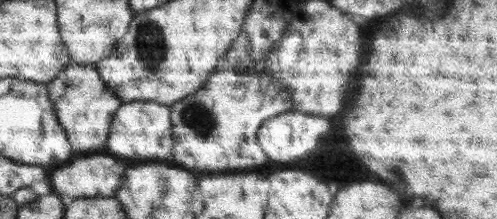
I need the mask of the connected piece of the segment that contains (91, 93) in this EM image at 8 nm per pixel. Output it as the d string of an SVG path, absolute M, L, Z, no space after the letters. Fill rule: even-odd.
M70 62L67 64L63 71L60 71L53 81L46 82L47 91L59 125L63 128L67 141L70 143L73 151L97 151L103 150L107 139L107 132L110 130L111 119L113 119L115 111L122 104L115 97L115 94L101 81L97 70L95 69L96 63L78 64Z

